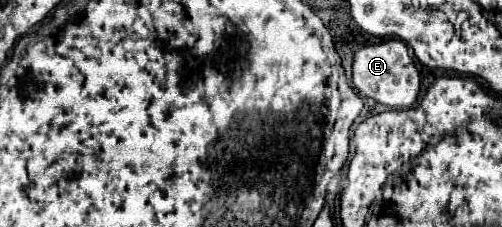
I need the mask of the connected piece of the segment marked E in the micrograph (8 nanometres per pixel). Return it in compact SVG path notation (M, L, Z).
M386 39L378 45L366 45L354 53L352 63L352 83L356 91L364 97L372 97L388 107L412 107L420 93L420 75L414 61L408 55L404 41Z

